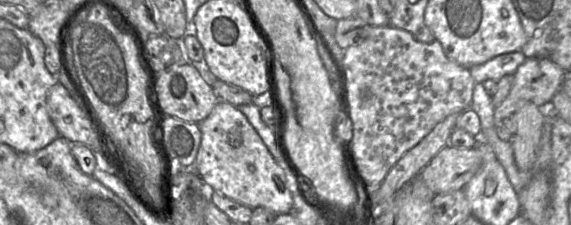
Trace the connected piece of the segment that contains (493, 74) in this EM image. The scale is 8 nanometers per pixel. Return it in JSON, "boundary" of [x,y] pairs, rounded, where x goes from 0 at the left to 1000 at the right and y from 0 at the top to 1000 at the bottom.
{"boundary":[[[912,227],[884,236],[827,293],[821,311],[834,369],[846,369],[855,351],[872,364],[884,333],[900,333],[921,258]]]}

